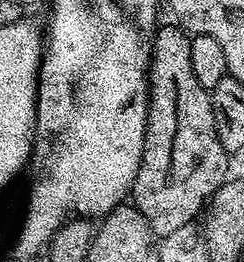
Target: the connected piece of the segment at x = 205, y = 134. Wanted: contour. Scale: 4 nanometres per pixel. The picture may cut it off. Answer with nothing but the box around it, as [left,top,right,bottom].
[132,27,228,238]

